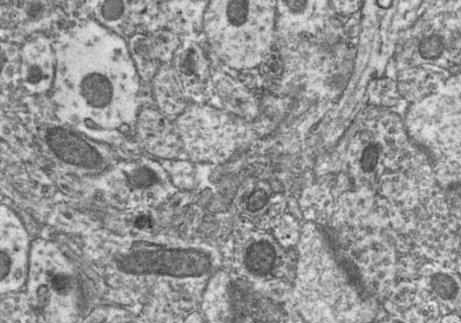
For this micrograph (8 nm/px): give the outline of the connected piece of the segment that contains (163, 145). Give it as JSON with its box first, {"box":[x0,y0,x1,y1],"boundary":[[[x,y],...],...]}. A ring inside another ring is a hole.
{"box":[134,108,183,159],"boundary":[[[140,108],[134,139],[144,155],[153,158],[177,159],[183,152],[182,141],[172,118],[157,108]]]}

